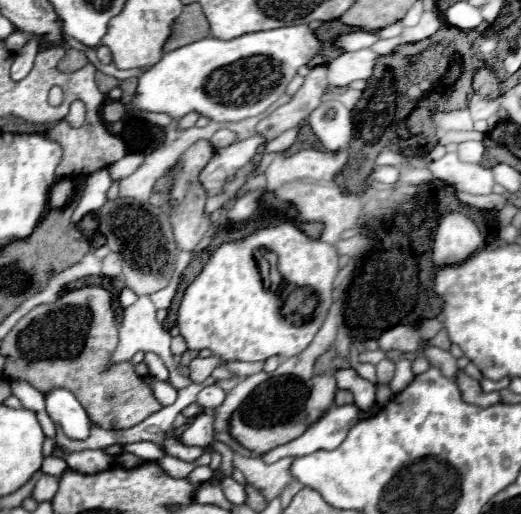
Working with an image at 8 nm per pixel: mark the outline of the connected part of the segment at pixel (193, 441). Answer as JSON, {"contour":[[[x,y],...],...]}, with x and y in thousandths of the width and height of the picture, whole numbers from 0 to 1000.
{"contour":[[[388,804],[361,823],[361,835],[345,846],[345,858],[361,870],[384,870],[403,877],[411,862],[411,807]]]}

